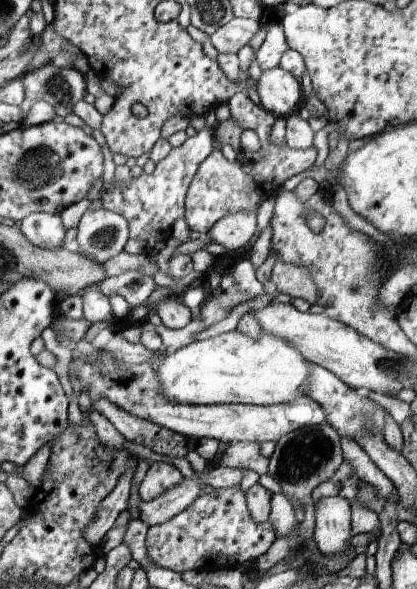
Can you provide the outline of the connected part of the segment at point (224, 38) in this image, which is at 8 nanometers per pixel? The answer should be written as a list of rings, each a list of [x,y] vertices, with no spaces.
[[[233,17],[210,35],[211,43],[218,53],[237,54],[244,45],[248,45],[251,37],[262,29],[266,29],[266,24],[260,20]]]

